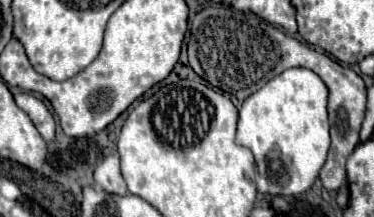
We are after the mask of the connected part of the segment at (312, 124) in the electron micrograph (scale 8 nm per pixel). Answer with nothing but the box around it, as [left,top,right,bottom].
[235,67,329,195]

